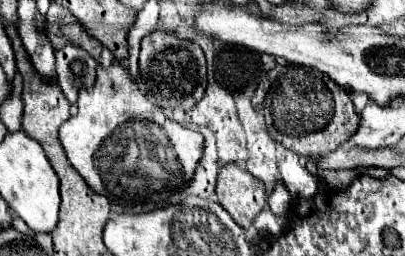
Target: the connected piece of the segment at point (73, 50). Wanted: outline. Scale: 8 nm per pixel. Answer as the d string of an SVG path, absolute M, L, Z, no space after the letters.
M66 45L64 49L56 51L56 77L62 93L70 101L70 105L76 105L78 91L82 87L94 85L94 73L96 73L96 59L92 59L84 49Z

